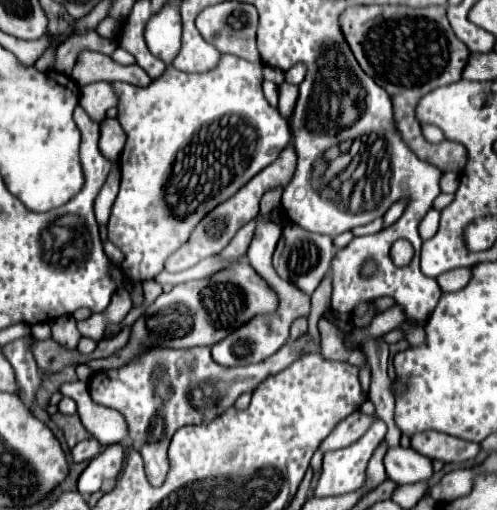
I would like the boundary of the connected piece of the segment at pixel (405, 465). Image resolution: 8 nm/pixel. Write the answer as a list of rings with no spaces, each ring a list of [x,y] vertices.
[[[393,448],[385,456],[387,476],[397,484],[425,482],[433,476],[433,460],[425,458],[411,448]]]

